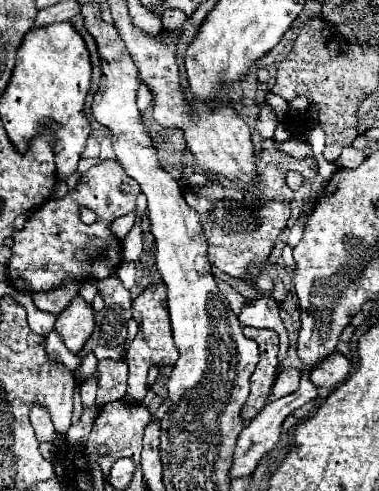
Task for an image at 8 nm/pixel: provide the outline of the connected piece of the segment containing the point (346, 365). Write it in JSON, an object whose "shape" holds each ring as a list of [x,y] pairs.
{"shape":[[[335,352],[319,368],[313,368],[311,370],[311,380],[319,388],[333,390],[333,388],[337,388],[349,376],[351,368],[353,368],[351,362],[343,354]]]}

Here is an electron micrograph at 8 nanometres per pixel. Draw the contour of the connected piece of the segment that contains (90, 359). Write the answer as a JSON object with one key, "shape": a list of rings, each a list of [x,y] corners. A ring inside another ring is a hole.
{"shape":[[[89,352],[87,356],[83,356],[83,360],[81,360],[81,364],[79,364],[77,372],[75,372],[77,386],[81,386],[83,380],[89,380],[91,376],[95,376],[95,372],[97,372],[97,358],[95,358],[93,352]]]}

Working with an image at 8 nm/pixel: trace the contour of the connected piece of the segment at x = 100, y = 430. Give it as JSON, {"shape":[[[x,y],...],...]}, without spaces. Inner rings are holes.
{"shape":[[[115,400],[99,408],[99,414],[93,422],[93,430],[89,434],[89,440],[85,444],[87,452],[95,456],[95,462],[103,470],[103,474],[109,474],[111,466],[115,464],[115,458],[129,456],[135,464],[139,464],[139,452],[141,452],[141,440],[143,440],[143,430],[151,422],[151,412],[143,404],[129,404],[125,400]],[[107,448],[107,454],[101,454],[99,450]]]}

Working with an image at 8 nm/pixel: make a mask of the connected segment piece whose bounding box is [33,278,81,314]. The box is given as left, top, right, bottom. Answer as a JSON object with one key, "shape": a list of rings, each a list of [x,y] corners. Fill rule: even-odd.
{"shape":[[[67,278],[59,288],[53,288],[51,292],[35,292],[33,302],[39,310],[59,314],[79,292],[81,282],[75,278]]]}

